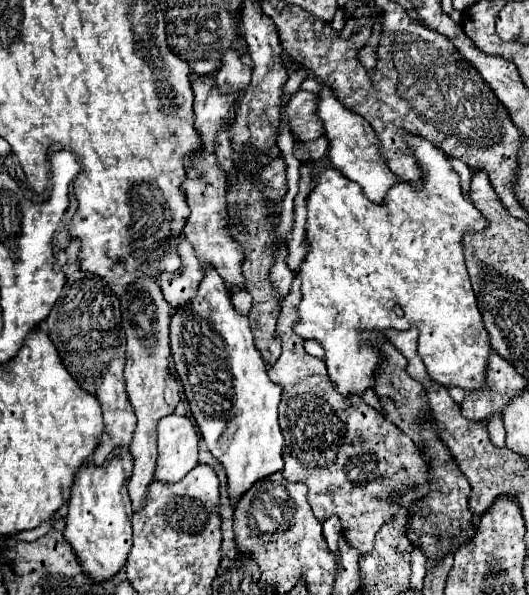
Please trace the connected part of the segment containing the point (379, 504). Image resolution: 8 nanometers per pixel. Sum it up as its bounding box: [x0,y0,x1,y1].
[268,277,428,553]

